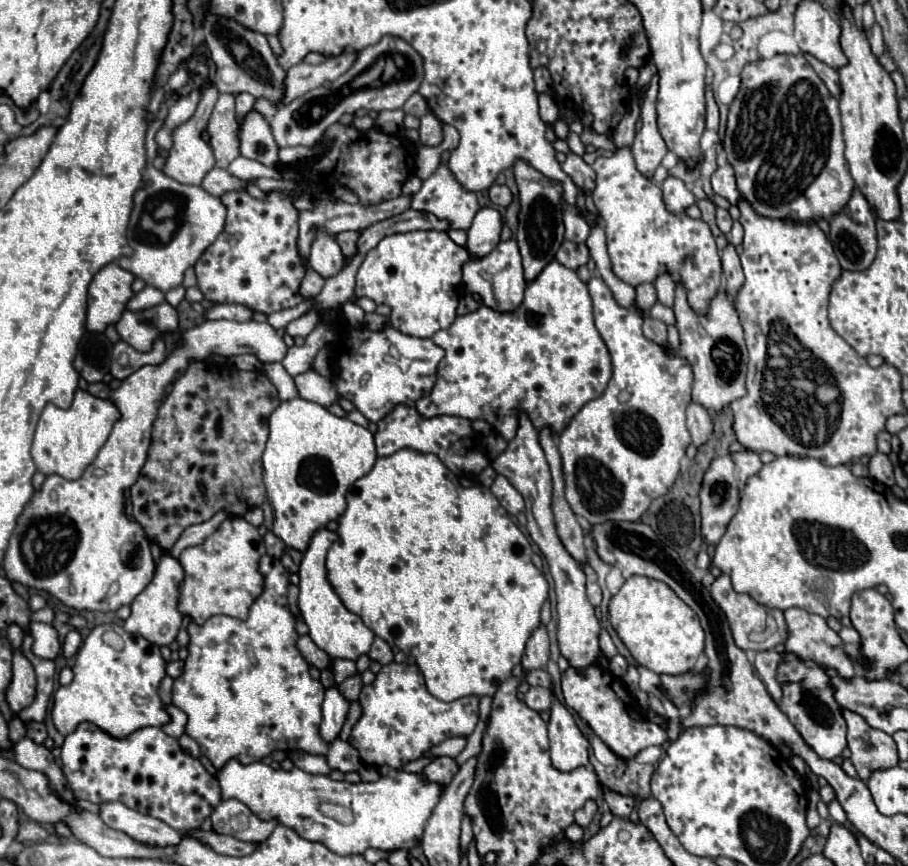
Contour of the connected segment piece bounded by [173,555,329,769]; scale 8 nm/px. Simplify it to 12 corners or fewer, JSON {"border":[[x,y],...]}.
{"border":[[261,557],[245,621],[189,623],[173,683],[217,769],[275,749],[325,755],[325,687]]}

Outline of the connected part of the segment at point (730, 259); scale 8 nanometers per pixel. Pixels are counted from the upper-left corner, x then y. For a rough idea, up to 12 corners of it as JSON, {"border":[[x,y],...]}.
{"border":[[731,243],[721,251],[727,293],[735,297],[745,277]]}

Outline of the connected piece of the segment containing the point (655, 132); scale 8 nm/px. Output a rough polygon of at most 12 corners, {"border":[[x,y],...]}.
{"border":[[659,75],[641,105],[643,127],[631,145],[637,169],[653,177],[667,145],[657,129]]}

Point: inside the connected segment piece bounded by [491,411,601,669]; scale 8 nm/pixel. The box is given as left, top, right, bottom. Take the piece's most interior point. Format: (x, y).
(523, 463)

